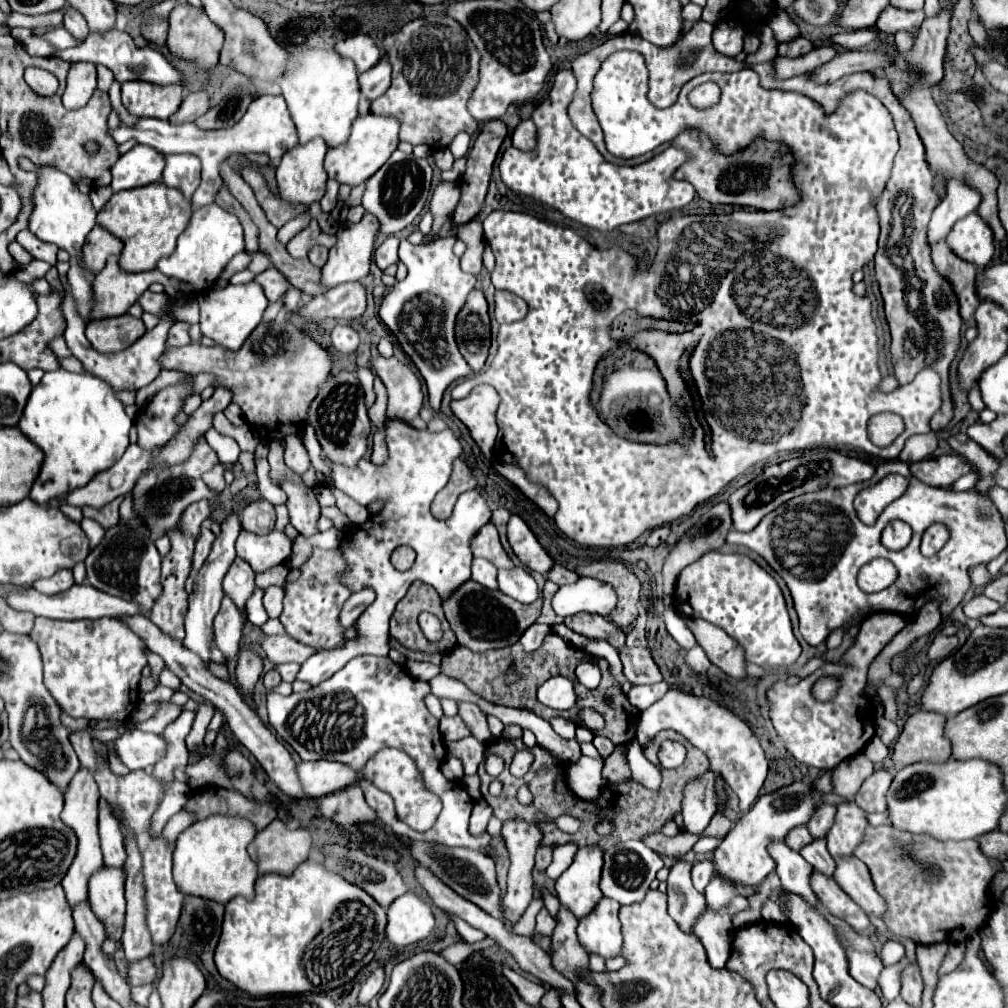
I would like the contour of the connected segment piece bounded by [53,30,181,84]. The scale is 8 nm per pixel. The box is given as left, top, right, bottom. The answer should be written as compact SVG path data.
M109 30L103 34L89 34L87 40L83 44L79 44L77 48L67 48L67 50L59 50L53 56L65 60L65 62L93 62L93 64L103 64L107 66L113 74L117 82L127 82L127 80L145 80L151 84L181 84L181 76L179 72L167 62L167 58L151 48L139 48L135 46L133 38L127 32L119 32L119 30Z

